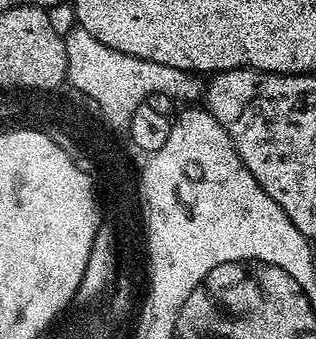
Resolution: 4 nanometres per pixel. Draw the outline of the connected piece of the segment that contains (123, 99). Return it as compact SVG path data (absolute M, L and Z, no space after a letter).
M78 25L73 26L72 32L64 35L64 44L73 82L76 82L76 86L83 87L88 94L95 95L114 124L127 123L136 104L143 105L153 91L199 92L202 87L202 83L196 80L199 78L193 72L174 69L170 65L158 65L154 61L130 57L126 53L118 53L118 49L102 45L98 37L90 37L90 33L86 33L86 29Z

